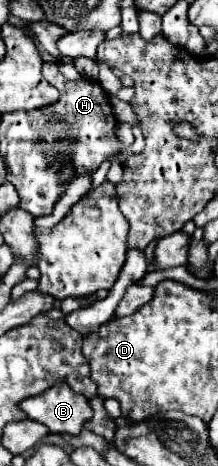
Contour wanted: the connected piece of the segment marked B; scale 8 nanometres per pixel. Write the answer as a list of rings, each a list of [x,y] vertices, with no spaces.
[[[60,380],[46,392],[22,400],[20,408],[30,420],[46,424],[54,434],[78,434],[92,416],[88,398]]]

